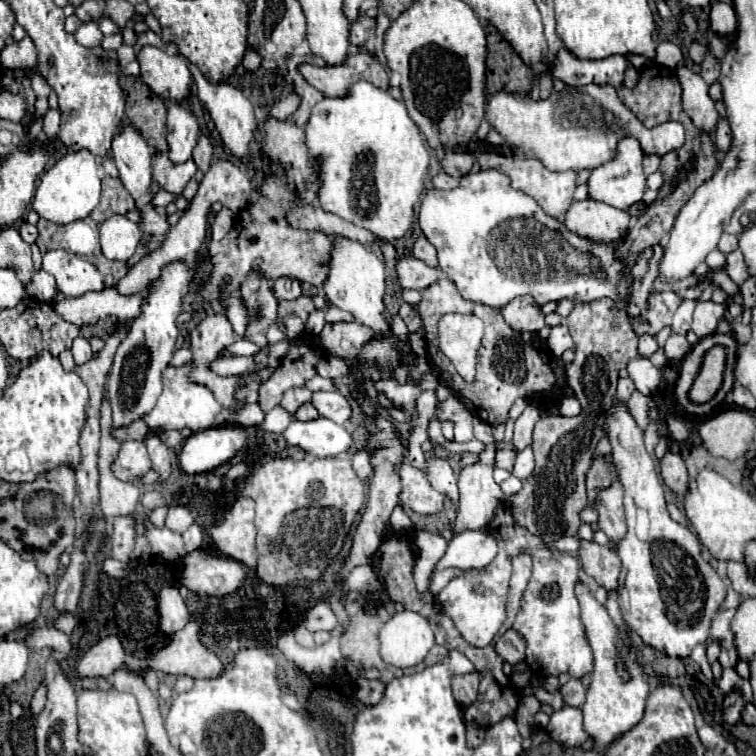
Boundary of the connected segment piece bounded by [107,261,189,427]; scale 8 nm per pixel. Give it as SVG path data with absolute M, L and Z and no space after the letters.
M171 261L161 269L161 277L153 279L149 285L149 297L141 305L139 317L129 323L127 337L117 347L113 367L107 379L107 393L113 407L113 427L129 425L131 421L141 419L153 409L157 397L161 395L161 373L169 365L175 339L179 335L177 317L181 313L181 299L189 291L189 267L185 261Z

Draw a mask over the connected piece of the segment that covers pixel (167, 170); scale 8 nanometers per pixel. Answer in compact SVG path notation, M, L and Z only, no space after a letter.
M167 153L153 155L153 179L161 185L161 189L167 189L175 195L181 195L187 181L193 179L195 171L197 171L197 165L193 163L193 159L185 161L183 165L173 165Z

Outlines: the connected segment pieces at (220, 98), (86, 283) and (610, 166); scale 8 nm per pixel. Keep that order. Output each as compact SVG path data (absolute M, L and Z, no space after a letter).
M189 65L191 73L193 73L193 79L195 79L195 87L197 87L197 97L201 99L201 103L205 105L205 109L209 111L225 147L239 159L243 159L249 151L251 151L251 143L257 139L257 129L259 129L259 119L255 115L255 109L253 105L243 97L243 93L229 85L229 83L211 83L203 77L203 73L195 67L195 65Z
M65 249L47 251L43 255L43 269L57 279L57 287L67 297L81 297L87 291L101 291L103 275L97 267Z
M631 137L623 139L617 147L617 157L591 171L589 197L595 199L595 201L601 201L601 203L607 203L611 207L627 211L635 201L639 201L643 197L643 191L645 191L645 187L641 187L641 185L645 185L645 175L643 175L641 161L643 161L643 151L641 151L639 141L631 139Z

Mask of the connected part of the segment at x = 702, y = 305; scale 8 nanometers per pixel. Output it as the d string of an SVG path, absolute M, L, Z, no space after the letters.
M731 297L723 304L713 303L713 301L699 301L693 313L693 323L691 329L695 331L697 337L707 337L717 329L717 323L724 316L728 307L733 303Z

